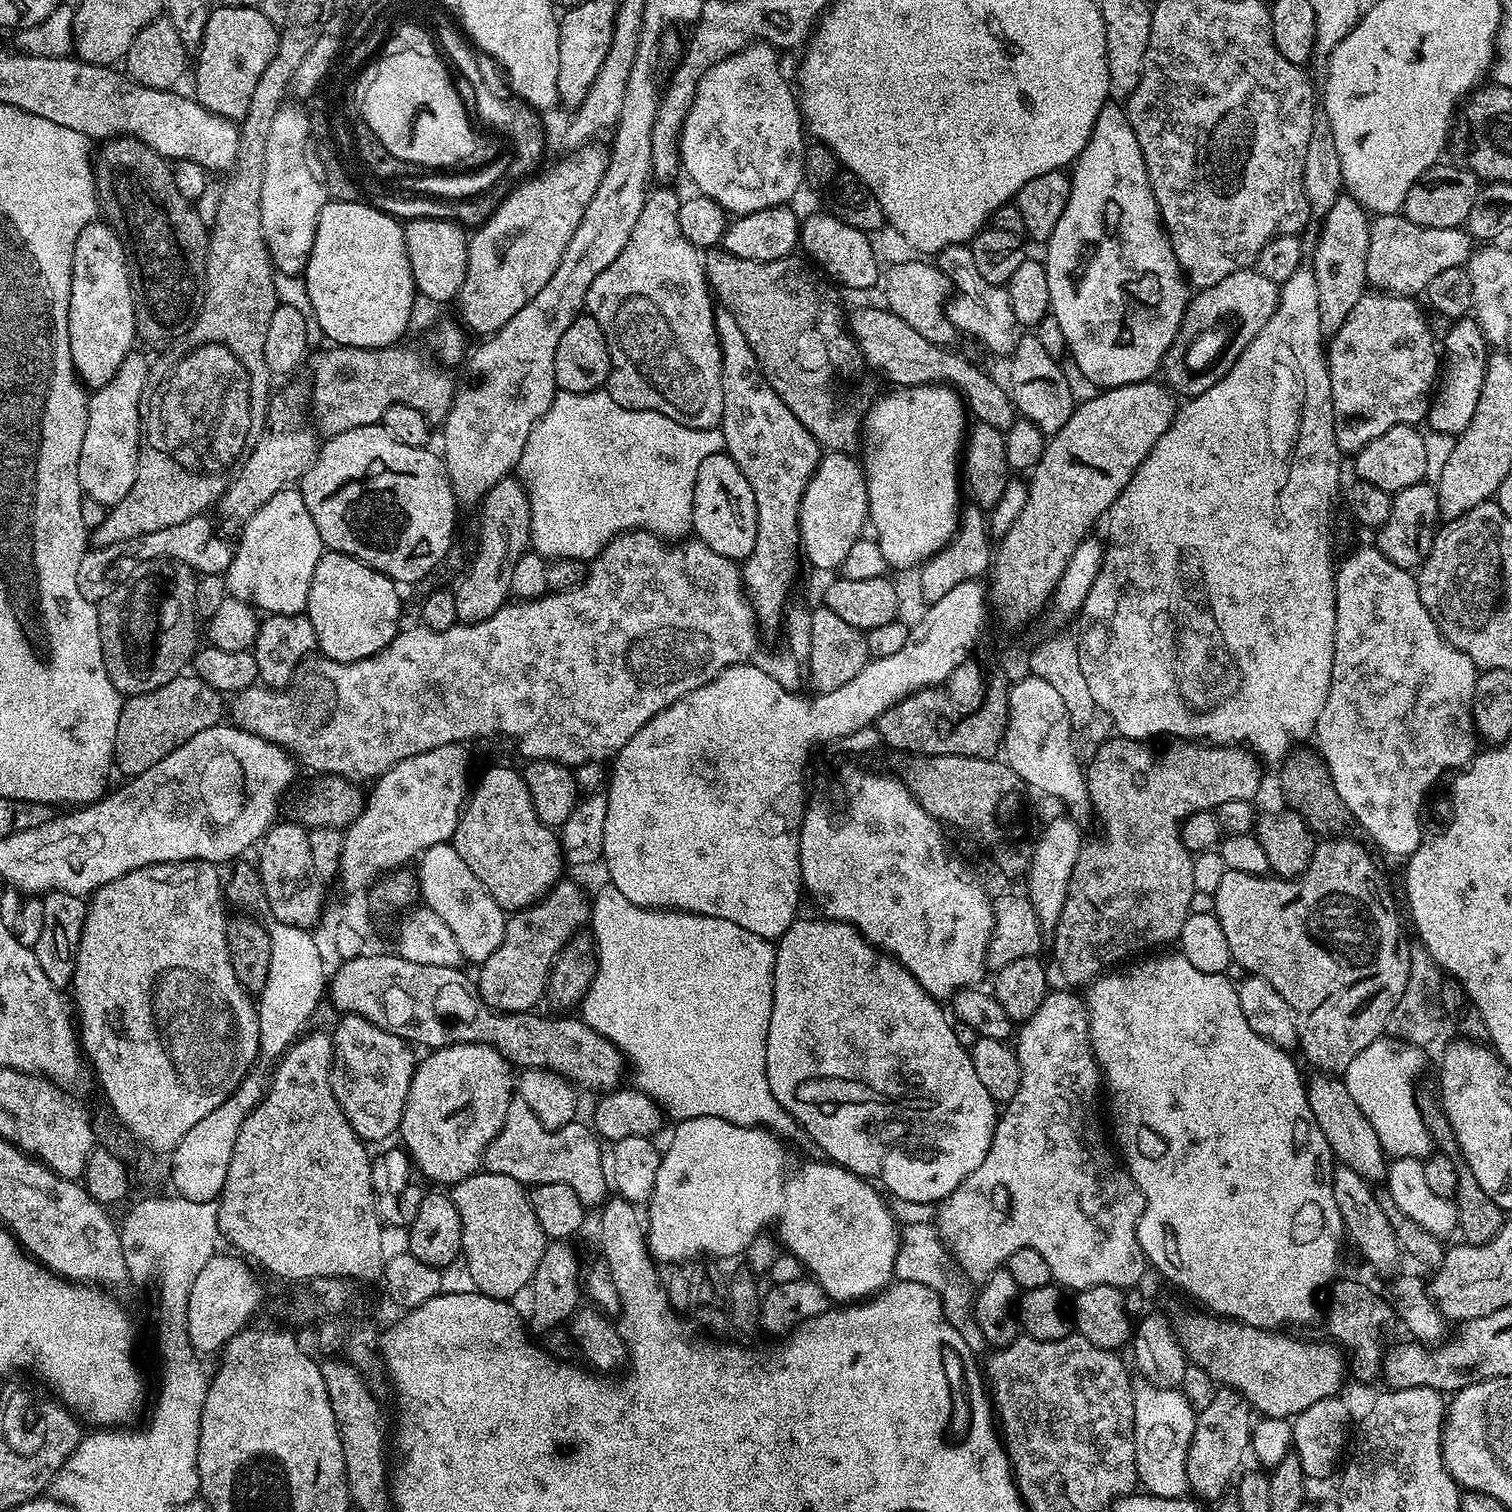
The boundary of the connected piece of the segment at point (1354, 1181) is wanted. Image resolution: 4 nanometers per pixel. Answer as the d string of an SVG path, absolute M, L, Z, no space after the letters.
M1343 1166L1332 1169L1332 1185L1334 1186L1334 1202L1338 1202L1338 1214L1342 1214L1344 1230L1349 1241L1356 1243L1356 1248L1380 1272L1397 1271L1396 1263L1402 1257L1402 1249L1386 1214L1382 1214L1377 1193L1372 1193L1373 1185L1364 1180L1354 1170Z

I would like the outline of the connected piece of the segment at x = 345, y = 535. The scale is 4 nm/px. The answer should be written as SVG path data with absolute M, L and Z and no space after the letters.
M383 423L358 426L327 437L321 443L310 470L306 470L298 482L306 510L310 512L314 526L318 526L325 549L353 556L401 585L412 584L430 575L452 548L458 509L452 479L448 477L444 461L430 449L428 446L415 448L406 446L406 442L398 442Z

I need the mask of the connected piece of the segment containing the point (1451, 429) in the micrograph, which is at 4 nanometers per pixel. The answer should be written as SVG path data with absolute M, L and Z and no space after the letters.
M1456 318L1451 321L1448 333L1442 336L1442 356L1446 363L1442 368L1442 379L1438 391L1428 405L1426 424L1433 432L1441 432L1456 438L1466 430L1477 409L1483 375L1486 374L1490 345L1475 319Z

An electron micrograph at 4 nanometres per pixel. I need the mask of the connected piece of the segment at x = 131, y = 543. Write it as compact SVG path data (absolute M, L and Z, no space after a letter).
M201 514L186 522L178 522L178 526L166 526L166 530L154 530L150 534L140 536L137 540L119 540L113 544L102 544L85 551L82 562L78 566L78 590L82 598L99 602L104 595L125 579L130 572L128 560L131 562L151 562L153 560L170 559L184 563L196 574L218 575L227 573L232 561L233 545L227 544L212 529L207 515Z

